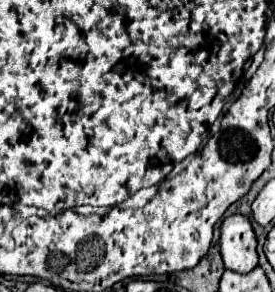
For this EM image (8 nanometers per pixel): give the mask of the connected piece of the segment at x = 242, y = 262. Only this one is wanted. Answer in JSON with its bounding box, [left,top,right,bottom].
[220,215,258,273]

